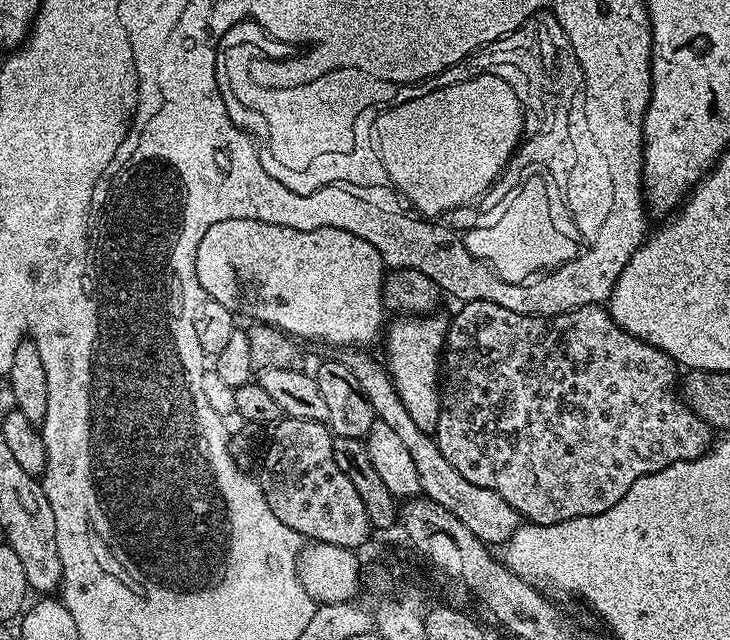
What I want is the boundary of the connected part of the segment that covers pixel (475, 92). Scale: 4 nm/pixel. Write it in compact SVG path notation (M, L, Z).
M494 74L484 76L484 80L472 80L472 84L456 84L456 88L444 89L444 101L446 108L442 107L441 99L433 99L432 96L424 96L424 100L416 100L413 104L404 104L404 108L396 108L385 120L380 121L380 149L384 152L384 164L388 164L388 172L396 176L396 181L391 187L395 191L400 191L410 203L415 211L424 218L440 218L450 211L471 205L471 200L476 200L488 187L494 185L500 179L500 173L507 169L509 161L516 155L520 147L520 141L524 139L524 110L520 107L520 99L514 94L510 82L498 78Z

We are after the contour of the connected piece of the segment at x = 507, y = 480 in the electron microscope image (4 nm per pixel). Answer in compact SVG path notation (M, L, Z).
M465 300L457 308L460 309L457 310L456 317L451 317L448 337L444 340L442 383L438 389L440 413L434 439L446 462L450 462L450 466L454 466L454 470L458 470L458 474L462 474L466 482L474 482L474 486L486 486L486 490L502 494L502 498L506 498L506 502L510 502L510 506L514 506L514 510L525 521L533 524L557 524L570 518L602 514L602 510L610 510L610 506L614 506L614 502L618 502L638 478L654 474L658 470L666 470L666 466L674 462L698 458L713 443L714 429L705 420L698 418L692 407L677 395L676 361L671 360L662 350L619 328L613 322L607 307L587 304L557 316L514 314L506 310L506 306L481 300Z

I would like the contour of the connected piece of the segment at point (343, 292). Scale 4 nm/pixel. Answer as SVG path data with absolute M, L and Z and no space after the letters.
M246 218L214 222L214 226L206 230L202 242L198 242L196 273L207 299L222 302L233 314L245 312L253 316L253 321L281 328L301 341L341 344L339 347L344 350L368 346L364 344L372 344L375 340L377 343L381 339L386 324L382 298L386 265L382 254L378 254L366 238L358 238L341 228L290 230L286 226Z

